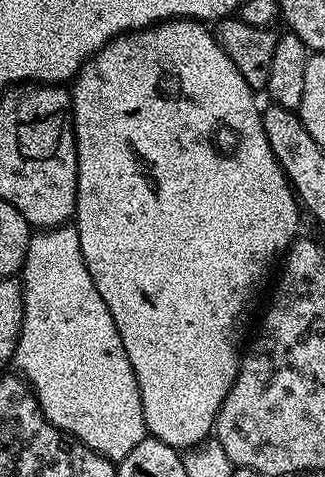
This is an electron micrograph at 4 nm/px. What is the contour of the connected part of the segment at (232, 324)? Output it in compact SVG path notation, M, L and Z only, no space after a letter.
M170 18L168 22L159 22L155 26L147 26L144 30L132 30L125 34L120 34L118 38L104 44L89 61L83 65L77 77L74 79L71 91L71 122L75 126L75 151L77 152L77 200L75 201L75 212L73 215L73 225L79 239L81 240L81 256L85 256L85 268L89 268L89 276L93 276L93 284L97 284L97 292L101 292L101 300L105 300L105 308L109 308L109 316L113 316L113 324L117 324L117 332L121 336L121 344L125 344L125 352L129 356L129 364L133 364L133 372L137 376L137 384L141 392L141 404L143 405L143 415L150 437L161 440L165 444L174 446L176 450L183 452L195 446L198 442L204 441L215 429L215 417L219 414L221 404L233 388L233 380L239 371L239 359L241 350L235 345L242 340L243 334L239 331L239 325L243 322L243 317L247 314L247 309L251 306L251 301L255 298L255 293L263 286L263 281L267 278L267 273L271 270L271 265L278 263L286 254L287 249L295 241L299 230L299 214L301 207L299 199L295 197L290 182L283 174L283 169L279 166L279 161L273 156L273 148L265 136L263 127L263 115L261 106L255 103L256 91L245 84L245 76L237 72L237 64L225 56L221 44L217 44L214 33L207 30L202 21L193 18Z

